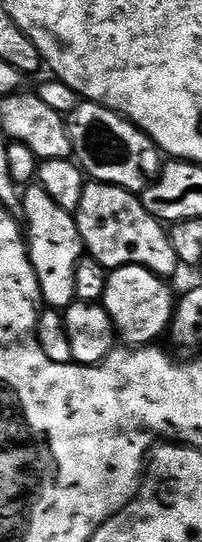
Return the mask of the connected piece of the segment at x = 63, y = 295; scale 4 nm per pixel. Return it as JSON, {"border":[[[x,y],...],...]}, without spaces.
{"border":[[[29,186],[24,189],[21,198],[23,232],[27,237],[29,261],[39,278],[41,299],[50,309],[64,310],[77,300],[75,294],[75,266],[83,255],[81,235],[77,229],[74,213],[63,210],[47,190],[40,186]]]}

